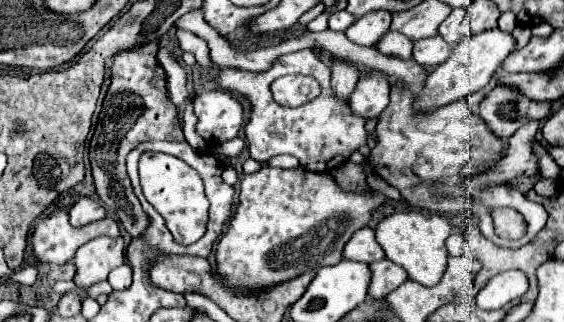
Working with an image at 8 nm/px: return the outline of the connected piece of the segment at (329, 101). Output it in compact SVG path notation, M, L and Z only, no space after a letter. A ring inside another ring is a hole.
M298 50L292 54L284 54L266 72L246 72L246 70L230 70L230 68L220 70L216 74L216 86L226 90L226 92L240 92L250 102L252 112L250 112L250 118L248 118L244 132L246 132L246 140L248 140L248 152L258 162L266 162L278 154L290 154L290 156L296 156L300 160L300 166L310 170L310 172L328 172L330 168L344 164L352 152L356 152L362 144L366 144L366 130L364 130L366 120L360 120L360 116L352 116L352 110L348 108L348 104L340 104L336 100L336 96L332 96L330 68L322 60L318 60L316 54L312 54L310 50ZM286 74L312 74L312 76L316 76L320 86L322 86L322 94L316 100L312 100L310 104L304 104L302 108L282 108L280 104L274 102L272 92L270 92L270 84L272 84L272 80L286 76Z

